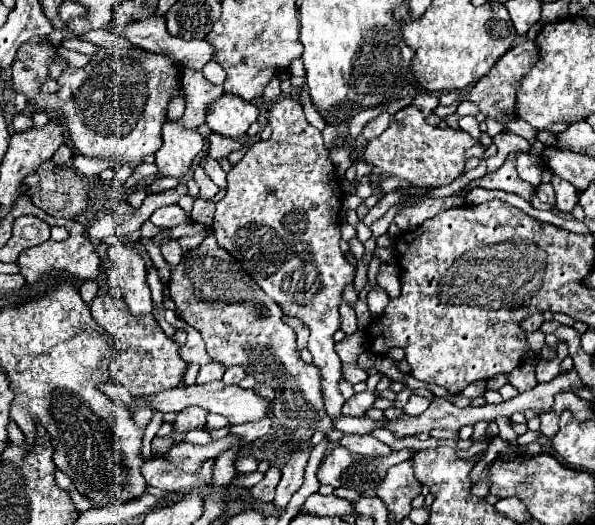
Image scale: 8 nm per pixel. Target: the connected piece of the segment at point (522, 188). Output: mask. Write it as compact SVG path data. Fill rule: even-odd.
M509 153L509 157L507 157L507 161L505 161L503 167L499 167L495 173L487 173L487 175L483 175L481 179L471 181L471 183L465 187L465 191L471 191L471 189L475 189L475 187L481 187L481 189L501 189L501 191L515 193L515 195L519 195L519 197L523 197L523 199L529 201L529 199L533 197L535 189L533 189L531 183L523 181L523 179L517 175L517 171L515 171L517 155L519 155L519 153Z

